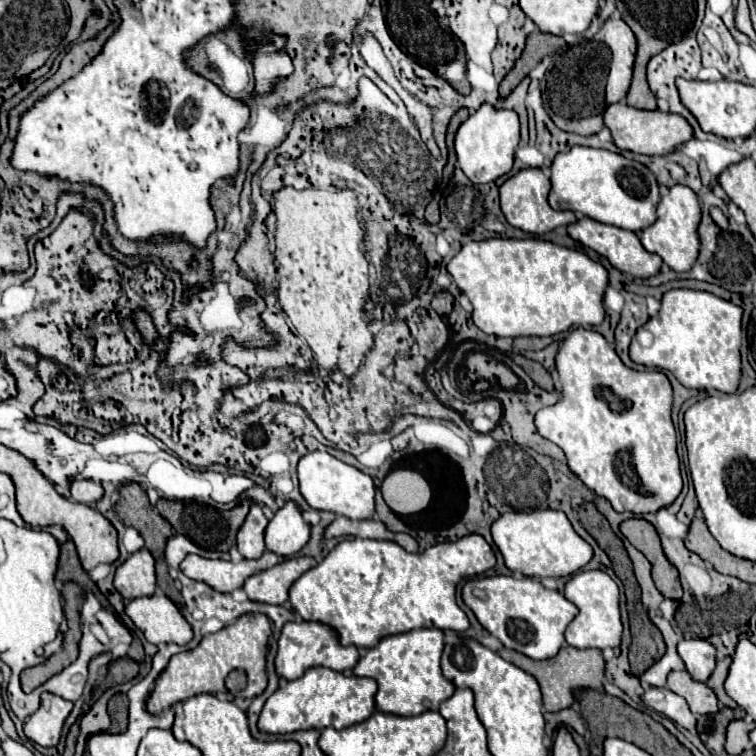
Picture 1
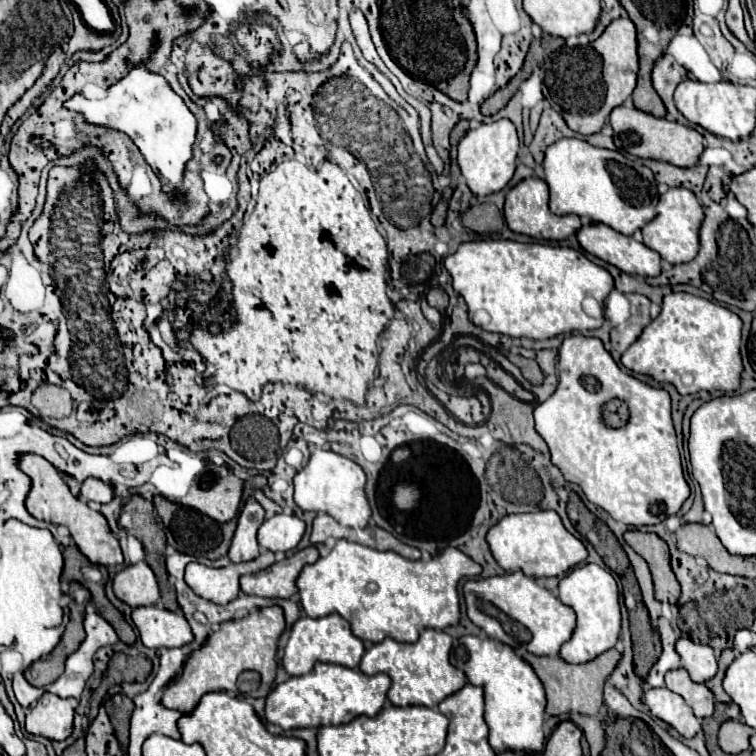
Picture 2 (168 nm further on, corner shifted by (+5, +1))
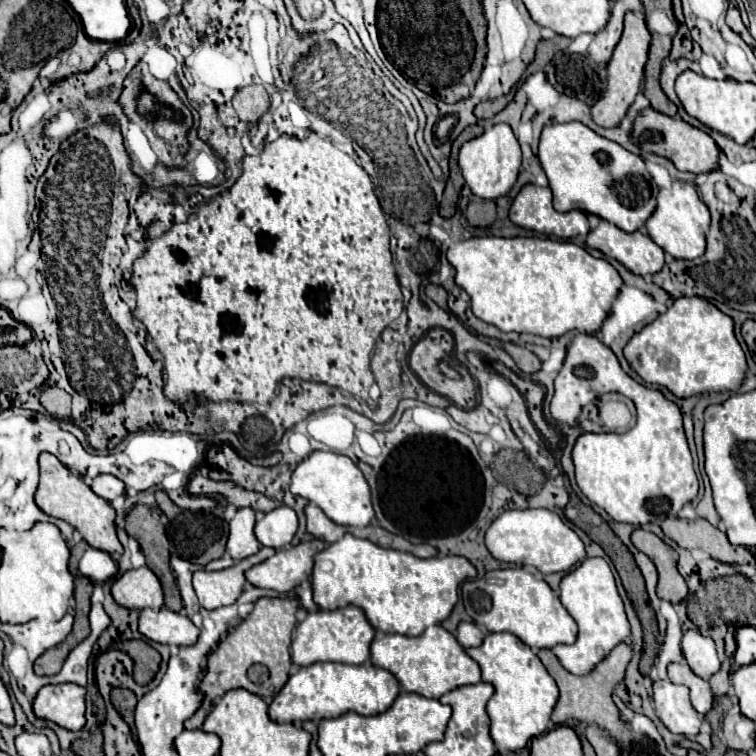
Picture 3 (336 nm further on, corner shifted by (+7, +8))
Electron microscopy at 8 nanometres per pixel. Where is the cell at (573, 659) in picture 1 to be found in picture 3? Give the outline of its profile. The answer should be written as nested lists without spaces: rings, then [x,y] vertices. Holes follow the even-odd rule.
[[[622,642],[616,648],[612,648],[612,652],[600,664],[596,664],[596,668],[592,672],[588,672],[584,676],[576,676],[576,674],[568,672],[550,650],[540,650],[538,658],[542,660],[542,664],[546,666],[546,670],[550,672],[550,676],[556,680],[556,684],[560,688],[560,698],[552,712],[554,722],[560,724],[568,718],[578,718],[586,724],[596,724],[596,726],[608,730],[610,736],[616,736],[616,738],[626,736],[626,728],[618,716],[618,708],[612,704],[612,690],[624,678],[624,668],[626,668],[628,660],[632,658],[632,648],[628,644]]]

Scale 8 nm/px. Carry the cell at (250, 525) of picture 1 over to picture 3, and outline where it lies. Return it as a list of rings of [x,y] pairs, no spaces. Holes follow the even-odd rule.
[[[240,508],[230,520],[226,552],[234,560],[248,558],[260,550],[260,544],[254,536],[254,522],[256,522],[256,512],[252,508]]]

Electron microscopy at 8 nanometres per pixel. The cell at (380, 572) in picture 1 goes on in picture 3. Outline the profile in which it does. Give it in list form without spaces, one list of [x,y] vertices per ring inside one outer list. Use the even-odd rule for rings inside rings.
[[[344,534],[340,540],[324,548],[314,556],[312,570],[312,596],[314,602],[322,610],[336,610],[348,604],[354,604],[364,610],[370,626],[380,632],[394,632],[404,636],[420,636],[424,628],[432,624],[444,622],[452,608],[458,602],[458,586],[466,578],[474,578],[476,568],[464,556],[434,556],[434,558],[418,558],[408,552],[398,552],[392,548],[382,548],[370,540],[354,538],[352,534]]]

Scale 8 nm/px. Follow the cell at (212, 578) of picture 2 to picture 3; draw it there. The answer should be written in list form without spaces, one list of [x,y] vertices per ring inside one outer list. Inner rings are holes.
[[[260,548],[258,554],[248,556],[248,558],[240,560],[240,562],[236,562],[230,568],[216,570],[216,572],[196,570],[194,576],[192,576],[192,584],[194,584],[194,590],[198,594],[200,604],[204,608],[208,608],[208,610],[234,604],[236,598],[242,594],[242,586],[246,582],[244,572],[250,566],[260,564],[266,558],[270,558],[274,552],[276,552],[274,548]]]

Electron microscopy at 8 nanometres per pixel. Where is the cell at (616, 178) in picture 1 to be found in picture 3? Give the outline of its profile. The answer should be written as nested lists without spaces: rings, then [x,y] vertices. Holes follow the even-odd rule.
[[[580,122],[554,124],[544,128],[538,148],[540,164],[554,194],[554,208],[568,212],[578,208],[618,226],[624,232],[644,228],[644,222],[656,208],[658,186],[654,184],[640,156],[606,140]]]

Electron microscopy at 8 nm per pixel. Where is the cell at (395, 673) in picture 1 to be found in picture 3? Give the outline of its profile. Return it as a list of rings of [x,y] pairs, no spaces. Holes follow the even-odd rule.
[[[440,624],[426,628],[416,638],[400,634],[378,634],[370,646],[370,662],[392,672],[404,692],[414,692],[426,698],[440,698],[458,686],[480,682],[478,664],[464,652],[456,636],[444,630]]]

